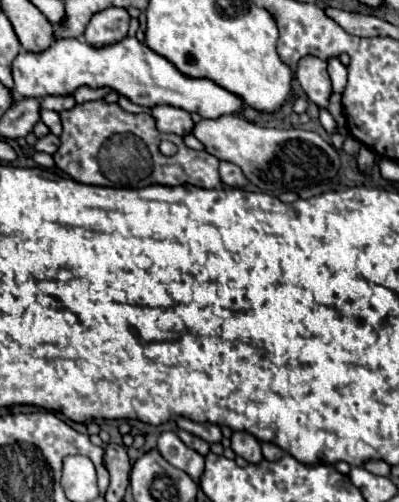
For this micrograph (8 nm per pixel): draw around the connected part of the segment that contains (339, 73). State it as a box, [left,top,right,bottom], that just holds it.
[327,56,347,94]

